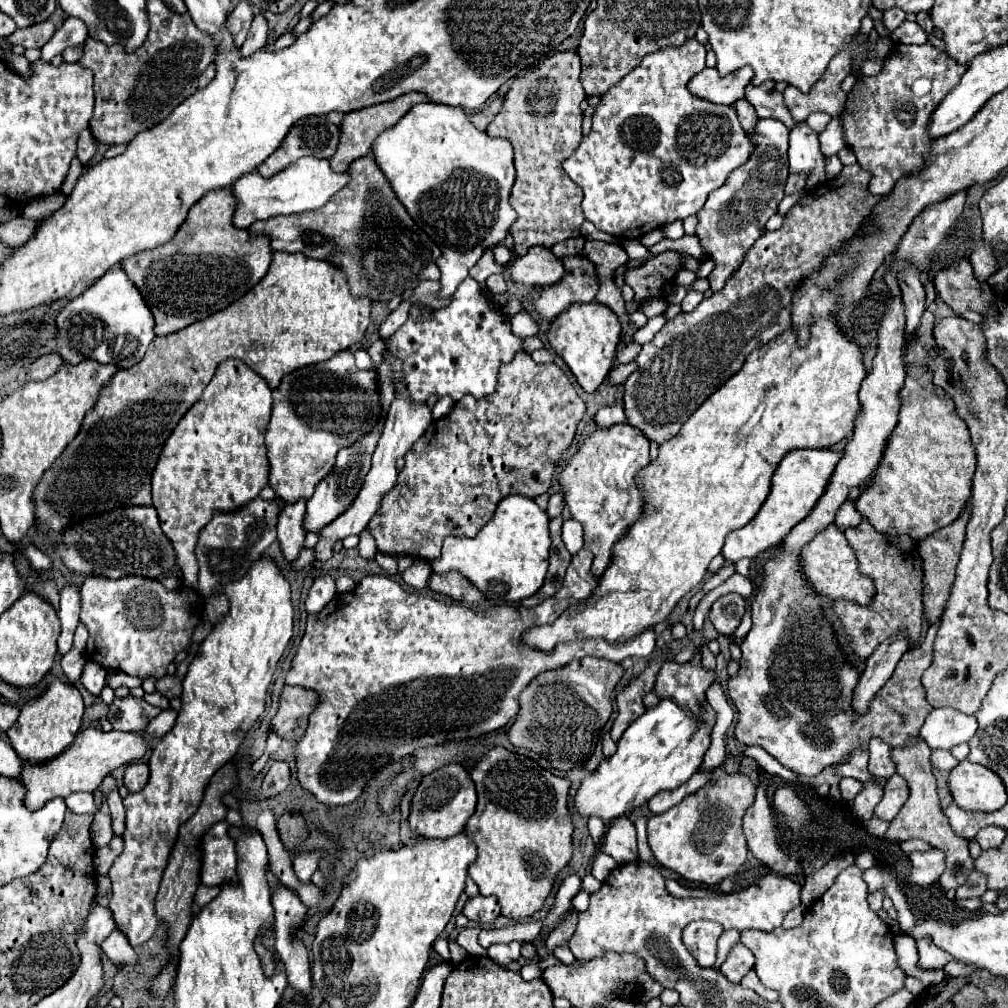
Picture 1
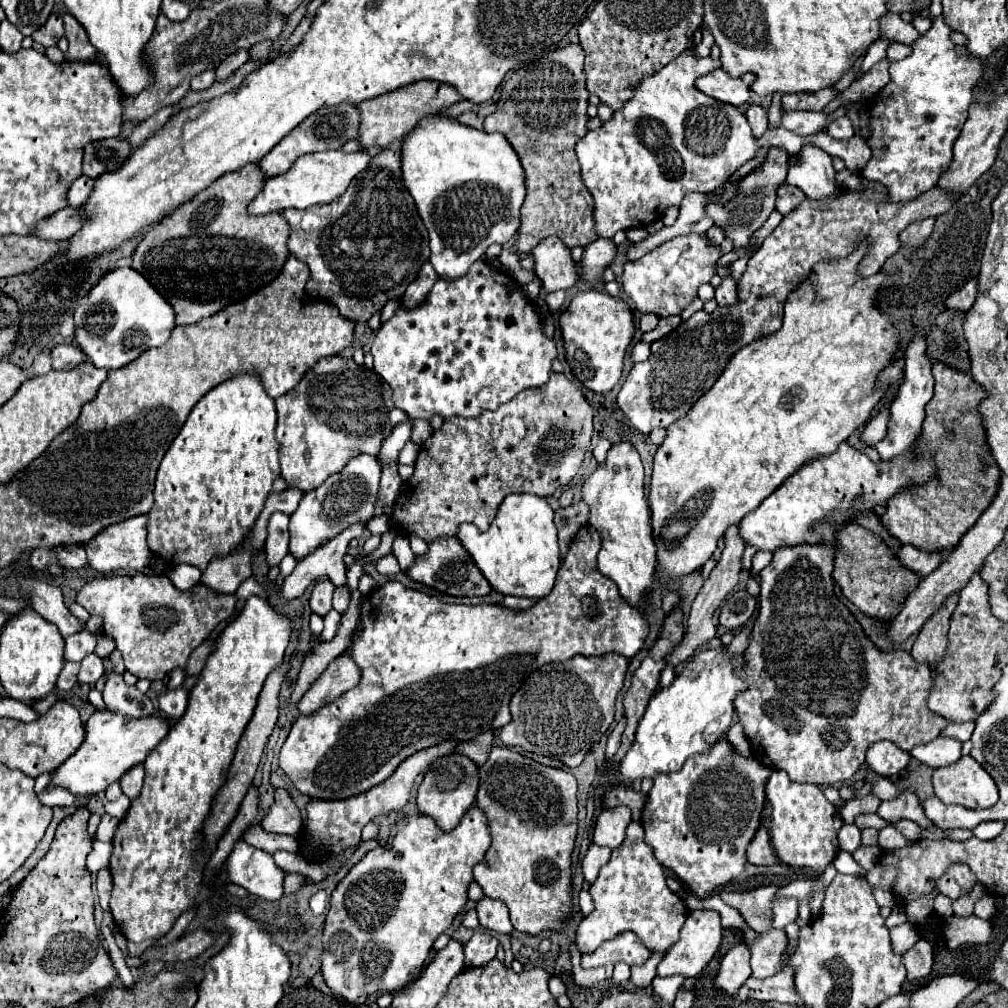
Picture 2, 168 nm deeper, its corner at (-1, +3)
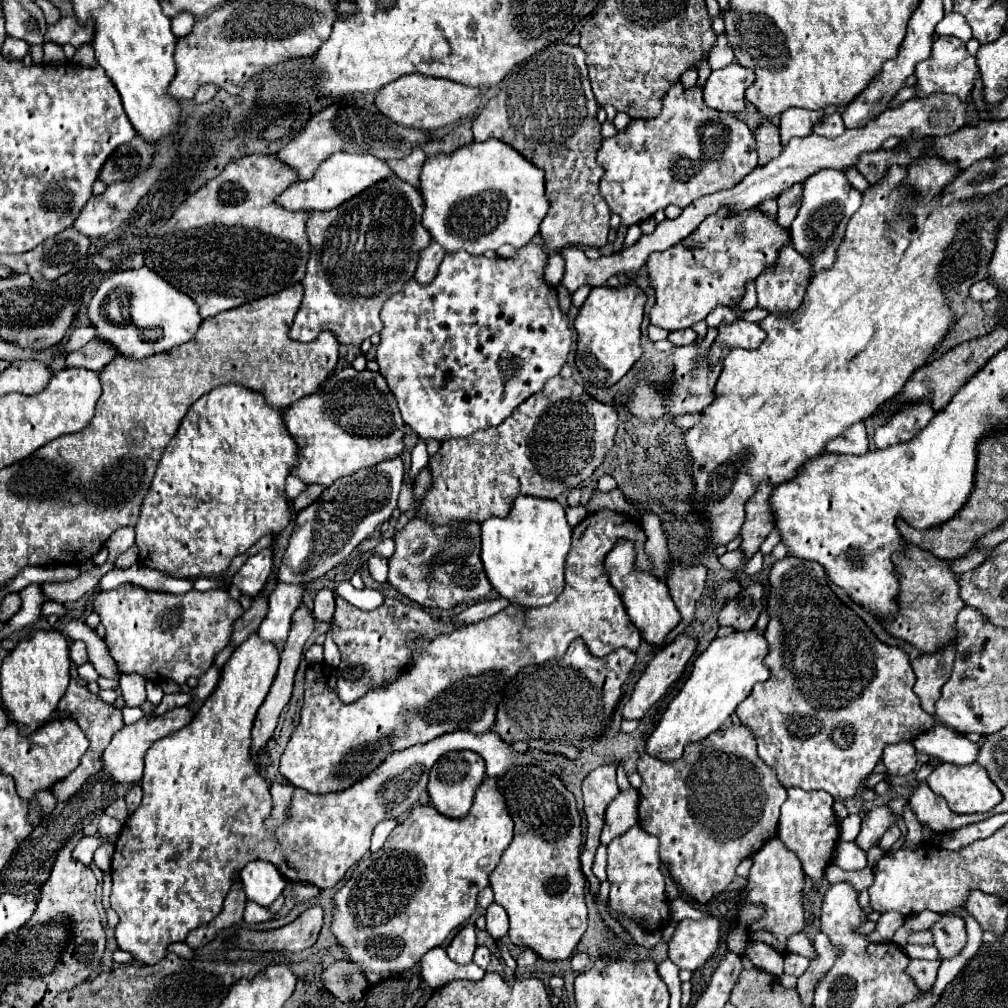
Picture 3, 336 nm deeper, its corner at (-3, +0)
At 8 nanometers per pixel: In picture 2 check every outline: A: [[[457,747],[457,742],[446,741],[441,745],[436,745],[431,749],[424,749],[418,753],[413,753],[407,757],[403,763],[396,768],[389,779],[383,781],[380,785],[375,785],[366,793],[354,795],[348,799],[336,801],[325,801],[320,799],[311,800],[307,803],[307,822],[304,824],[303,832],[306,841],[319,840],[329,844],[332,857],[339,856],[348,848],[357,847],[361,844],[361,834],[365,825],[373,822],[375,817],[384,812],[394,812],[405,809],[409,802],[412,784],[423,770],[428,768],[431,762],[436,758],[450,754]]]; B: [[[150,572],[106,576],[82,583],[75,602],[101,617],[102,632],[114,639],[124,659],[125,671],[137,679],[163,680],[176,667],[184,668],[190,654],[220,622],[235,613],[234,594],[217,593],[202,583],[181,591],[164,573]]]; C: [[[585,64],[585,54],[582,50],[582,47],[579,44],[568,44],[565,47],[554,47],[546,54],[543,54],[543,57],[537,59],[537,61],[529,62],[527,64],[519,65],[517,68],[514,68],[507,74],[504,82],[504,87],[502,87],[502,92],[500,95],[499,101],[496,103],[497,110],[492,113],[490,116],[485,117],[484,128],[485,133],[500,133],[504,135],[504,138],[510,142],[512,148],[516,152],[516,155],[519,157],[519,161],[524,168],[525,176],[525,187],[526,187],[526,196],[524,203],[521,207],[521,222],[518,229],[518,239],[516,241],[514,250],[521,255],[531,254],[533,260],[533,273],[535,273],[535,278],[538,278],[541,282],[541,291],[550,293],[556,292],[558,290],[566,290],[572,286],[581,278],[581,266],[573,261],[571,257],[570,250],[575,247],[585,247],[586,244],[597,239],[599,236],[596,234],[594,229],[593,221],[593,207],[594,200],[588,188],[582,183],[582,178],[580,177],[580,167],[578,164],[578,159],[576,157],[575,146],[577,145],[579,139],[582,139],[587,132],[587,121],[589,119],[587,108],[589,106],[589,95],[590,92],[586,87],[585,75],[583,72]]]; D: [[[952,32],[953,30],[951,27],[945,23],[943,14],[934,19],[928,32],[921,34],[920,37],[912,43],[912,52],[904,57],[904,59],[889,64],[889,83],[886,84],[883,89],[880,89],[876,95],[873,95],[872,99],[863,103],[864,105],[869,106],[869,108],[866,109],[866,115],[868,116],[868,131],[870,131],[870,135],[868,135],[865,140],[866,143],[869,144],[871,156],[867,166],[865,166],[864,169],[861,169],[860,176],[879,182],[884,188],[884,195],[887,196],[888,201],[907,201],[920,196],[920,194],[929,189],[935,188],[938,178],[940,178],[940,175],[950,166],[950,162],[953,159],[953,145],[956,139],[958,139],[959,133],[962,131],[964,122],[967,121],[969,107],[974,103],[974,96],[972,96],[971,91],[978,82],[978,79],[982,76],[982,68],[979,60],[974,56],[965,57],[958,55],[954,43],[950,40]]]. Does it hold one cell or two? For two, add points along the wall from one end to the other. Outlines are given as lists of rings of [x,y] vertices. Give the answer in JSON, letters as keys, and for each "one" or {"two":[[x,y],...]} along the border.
{"A":"one","B":"one","C":{"two":[[570,249],[557,236],[551,235],[542,238],[531,249],[531,253]]},"D":"one"}

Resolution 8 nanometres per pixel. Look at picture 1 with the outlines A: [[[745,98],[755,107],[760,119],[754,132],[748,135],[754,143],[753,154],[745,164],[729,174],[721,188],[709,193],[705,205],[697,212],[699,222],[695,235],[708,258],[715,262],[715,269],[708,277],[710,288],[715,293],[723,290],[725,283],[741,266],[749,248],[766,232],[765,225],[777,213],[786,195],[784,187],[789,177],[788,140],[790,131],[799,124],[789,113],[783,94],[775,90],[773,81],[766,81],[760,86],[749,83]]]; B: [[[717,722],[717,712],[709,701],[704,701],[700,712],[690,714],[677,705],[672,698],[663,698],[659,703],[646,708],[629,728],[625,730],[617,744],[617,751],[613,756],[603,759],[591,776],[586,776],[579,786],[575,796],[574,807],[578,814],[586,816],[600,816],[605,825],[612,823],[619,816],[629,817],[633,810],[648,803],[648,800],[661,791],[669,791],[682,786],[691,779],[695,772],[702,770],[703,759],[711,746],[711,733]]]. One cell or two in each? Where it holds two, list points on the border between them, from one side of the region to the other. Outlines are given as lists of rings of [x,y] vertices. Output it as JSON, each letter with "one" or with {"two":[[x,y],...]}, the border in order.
{"A":{"two":[[760,119],[778,119],[789,131]]},"B":"one"}

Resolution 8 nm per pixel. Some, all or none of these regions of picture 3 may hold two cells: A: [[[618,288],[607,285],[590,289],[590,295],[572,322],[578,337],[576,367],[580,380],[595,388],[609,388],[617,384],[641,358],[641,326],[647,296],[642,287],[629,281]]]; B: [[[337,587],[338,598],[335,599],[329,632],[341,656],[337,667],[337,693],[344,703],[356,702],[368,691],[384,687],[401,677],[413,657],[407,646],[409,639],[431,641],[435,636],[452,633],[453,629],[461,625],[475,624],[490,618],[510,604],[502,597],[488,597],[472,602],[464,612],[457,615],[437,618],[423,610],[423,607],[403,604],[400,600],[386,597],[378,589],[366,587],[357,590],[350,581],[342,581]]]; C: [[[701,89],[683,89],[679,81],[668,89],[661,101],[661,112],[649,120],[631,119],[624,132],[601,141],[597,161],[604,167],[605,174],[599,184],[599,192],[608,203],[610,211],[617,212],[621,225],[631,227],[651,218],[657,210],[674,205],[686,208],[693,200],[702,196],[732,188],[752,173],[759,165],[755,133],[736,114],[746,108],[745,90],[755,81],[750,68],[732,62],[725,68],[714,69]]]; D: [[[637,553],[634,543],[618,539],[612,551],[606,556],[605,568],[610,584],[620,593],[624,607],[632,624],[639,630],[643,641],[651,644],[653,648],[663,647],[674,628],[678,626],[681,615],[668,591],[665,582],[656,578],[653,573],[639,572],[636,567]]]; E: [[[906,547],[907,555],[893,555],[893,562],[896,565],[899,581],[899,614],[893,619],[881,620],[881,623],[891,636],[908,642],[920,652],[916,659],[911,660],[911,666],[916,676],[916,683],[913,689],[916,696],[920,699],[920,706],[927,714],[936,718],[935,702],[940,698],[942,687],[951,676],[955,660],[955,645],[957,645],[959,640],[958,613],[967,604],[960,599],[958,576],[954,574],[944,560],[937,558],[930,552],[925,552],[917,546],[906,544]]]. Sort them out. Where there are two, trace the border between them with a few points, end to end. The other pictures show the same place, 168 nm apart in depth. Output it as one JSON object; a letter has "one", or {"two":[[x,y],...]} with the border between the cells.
{"A":"one","B":{"two":[[385,596],[379,608],[370,610],[361,609],[338,597]]},"C":{"two":[[703,89],[702,99],[710,107],[719,111],[731,112],[735,115]]},"D":"one","E":{"two":[[954,645],[946,644],[940,649],[920,655]]}}

